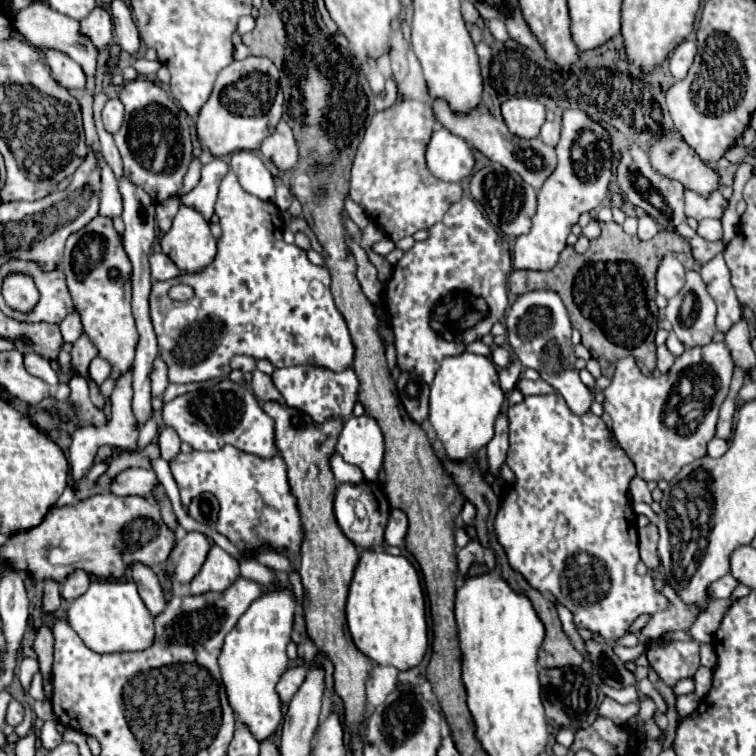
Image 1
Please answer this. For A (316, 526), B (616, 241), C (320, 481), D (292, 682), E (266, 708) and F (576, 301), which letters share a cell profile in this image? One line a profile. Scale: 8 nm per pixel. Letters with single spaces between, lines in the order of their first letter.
A C
B F
D
E

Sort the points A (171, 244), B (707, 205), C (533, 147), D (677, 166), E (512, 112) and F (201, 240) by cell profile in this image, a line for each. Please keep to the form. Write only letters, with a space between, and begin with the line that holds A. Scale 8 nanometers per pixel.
A F
B
C
D
E

